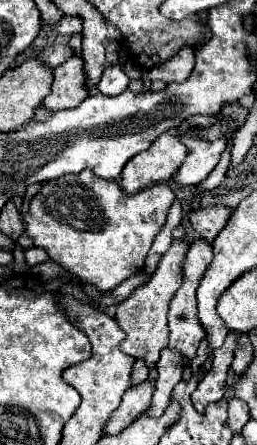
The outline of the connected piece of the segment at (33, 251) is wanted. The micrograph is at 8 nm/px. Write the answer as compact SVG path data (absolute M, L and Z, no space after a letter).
M30 247L30 249L26 249L24 255L26 255L26 263L28 263L28 265L38 265L38 263L48 261L46 251L44 251L44 249L38 249L38 247Z

